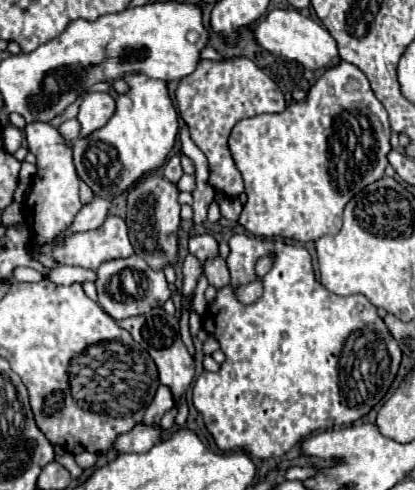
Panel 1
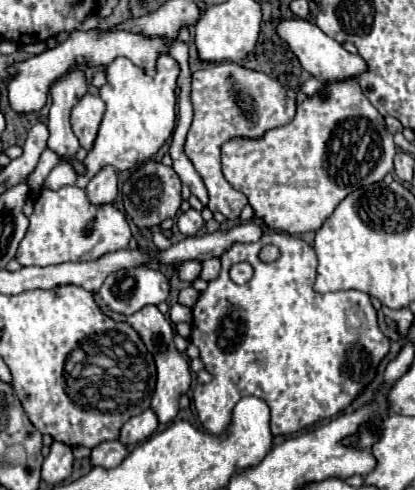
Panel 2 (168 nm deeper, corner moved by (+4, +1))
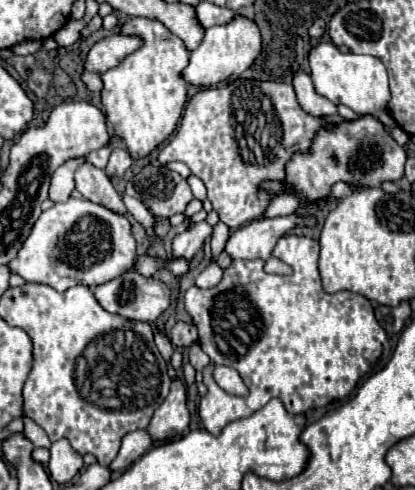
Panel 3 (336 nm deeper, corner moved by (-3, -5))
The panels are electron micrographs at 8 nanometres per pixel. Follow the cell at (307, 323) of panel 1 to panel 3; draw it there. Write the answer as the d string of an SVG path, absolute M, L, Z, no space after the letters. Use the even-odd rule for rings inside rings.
M282 236L282 238L278 240L278 244L274 246L272 254L274 254L276 258L280 258L284 264L288 264L288 266L292 268L292 274L288 274L288 276L266 274L266 272L264 272L264 260L232 260L232 264L224 270L224 276L222 276L222 280L220 280L220 284L218 284L216 288L210 288L210 290L190 288L190 290L186 292L186 296L184 296L184 300L186 300L186 310L188 310L188 314L192 316L196 328L198 328L198 344L200 344L200 348L210 356L210 366L204 368L204 384L208 386L208 394L202 396L200 406L198 406L198 414L200 414L200 420L202 420L204 428L206 428L210 434L214 434L214 436L220 434L222 428L224 428L228 422L238 420L238 418L242 418L242 416L250 416L252 412L256 412L258 408L262 408L270 398L278 398L278 400L284 404L284 408L288 410L288 414L292 414L292 416L304 414L306 410L324 408L324 406L328 406L328 404L334 402L334 400L344 400L344 398L348 398L350 392L352 392L352 390L356 388L356 384L360 382L360 378L362 378L364 374L368 374L370 368L374 366L374 362L382 356L384 346L388 344L388 336L386 336L386 332L382 330L382 326L376 322L376 316L374 316L374 310L372 310L372 304L370 304L368 298L364 298L362 294L352 294L352 292L328 294L328 292L322 290L320 274L318 274L318 254L320 254L320 246L318 246L316 240L306 238L306 236ZM236 290L242 290L242 296L240 296L240 294L234 296L232 292L236 292ZM218 364L230 366L230 368L234 368L234 370L240 372L244 384L248 386L248 396L246 396L246 398L228 396L228 394L214 382L214 378L212 378L212 366L218 366Z

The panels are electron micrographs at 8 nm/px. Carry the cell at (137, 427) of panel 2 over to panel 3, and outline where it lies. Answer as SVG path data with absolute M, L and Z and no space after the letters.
M134 430L132 434L126 434L122 438L122 448L120 448L118 456L110 464L110 470L112 472L122 472L134 460L138 460L150 446L152 446L152 438L146 430Z

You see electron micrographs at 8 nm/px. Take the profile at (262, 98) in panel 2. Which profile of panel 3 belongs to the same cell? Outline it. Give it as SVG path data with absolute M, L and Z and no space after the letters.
M238 78L230 84L200 88L190 98L184 110L182 126L178 128L176 136L162 148L158 160L162 164L168 164L172 160L184 162L192 170L192 174L198 176L206 184L208 200L212 202L220 220L234 232L240 226L256 218L262 218L264 208L270 204L274 196L262 192L260 182L262 180L282 180L284 164L290 160L290 154L308 150L314 138L314 132L322 126L326 126L324 120L310 116L308 112L300 108L292 84Z

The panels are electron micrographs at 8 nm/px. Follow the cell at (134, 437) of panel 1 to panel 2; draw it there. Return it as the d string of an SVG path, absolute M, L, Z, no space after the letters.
M119 440L115 442L105 442L99 444L97 448L91 450L91 466L99 468L115 468L121 464L121 460L127 456L127 446L123 446Z

